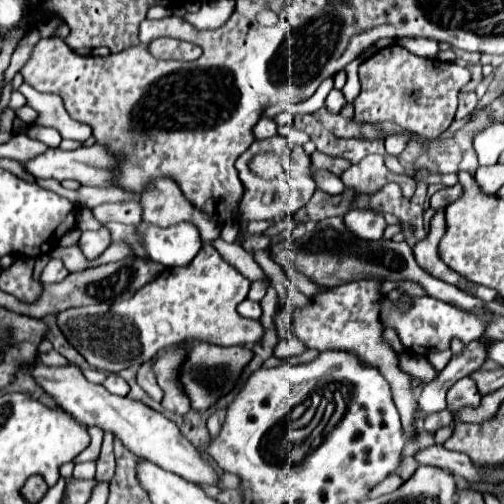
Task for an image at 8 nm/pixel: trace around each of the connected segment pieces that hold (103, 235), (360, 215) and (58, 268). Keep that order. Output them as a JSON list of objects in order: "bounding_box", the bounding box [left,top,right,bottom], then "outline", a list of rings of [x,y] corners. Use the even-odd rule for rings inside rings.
[{"bounding_box":[79,225,111,257],"outline":[[[101,225],[97,231],[85,231],[79,245],[87,257],[99,257],[99,253],[111,245],[111,231],[105,225]]]},{"bounding_box":[345,209,387,241],"outline":[[[351,209],[345,215],[345,225],[363,239],[377,241],[383,237],[383,231],[387,227],[383,215],[375,209]]]},{"bounding_box":[39,257,69,283],"outline":[[[49,257],[49,263],[47,263],[45,269],[41,271],[39,281],[45,281],[45,283],[59,283],[59,281],[63,281],[67,275],[69,275],[69,271],[63,267],[63,261],[57,259],[57,257]]]}]

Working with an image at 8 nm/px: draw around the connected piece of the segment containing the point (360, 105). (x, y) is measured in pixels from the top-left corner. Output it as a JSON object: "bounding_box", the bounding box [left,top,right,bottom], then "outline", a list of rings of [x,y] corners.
{"bounding_box":[353,45,471,139],"outline":[[[389,45],[359,65],[361,95],[355,99],[353,121],[379,123],[393,121],[423,139],[437,139],[451,123],[457,111],[457,95],[471,75],[457,63],[421,59],[399,45]]]}

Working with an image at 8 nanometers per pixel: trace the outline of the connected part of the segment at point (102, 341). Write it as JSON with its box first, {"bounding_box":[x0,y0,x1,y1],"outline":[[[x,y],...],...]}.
{"bounding_box":[57,243,263,373],"outline":[[[205,243],[189,267],[165,269],[157,279],[147,283],[127,301],[111,303],[111,305],[99,303],[99,305],[61,311],[57,313],[57,325],[65,335],[65,339],[85,357],[85,361],[91,367],[101,369],[105,373],[119,373],[121,369],[147,363],[161,349],[167,349],[183,341],[205,341],[219,347],[257,343],[263,337],[261,323],[241,317],[235,309],[247,297],[249,285],[251,283],[233,265],[229,265],[209,243]]]}

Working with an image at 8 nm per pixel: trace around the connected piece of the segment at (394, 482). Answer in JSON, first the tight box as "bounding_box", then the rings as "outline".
{"bounding_box":[369,475,403,497],"outline":[[[391,475],[391,477],[387,477],[383,483],[379,483],[377,489],[373,489],[373,491],[369,493],[369,497],[379,497],[379,495],[385,495],[385,493],[391,493],[391,491],[395,491],[401,483],[403,483],[403,479],[401,479],[399,475]]]}

